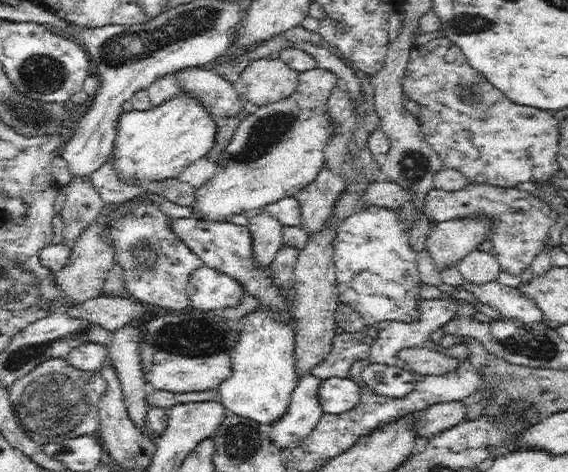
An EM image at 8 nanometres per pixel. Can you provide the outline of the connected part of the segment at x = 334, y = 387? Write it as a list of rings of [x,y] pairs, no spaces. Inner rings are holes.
[[[329,377],[321,380],[318,397],[324,412],[344,413],[358,405],[360,388],[350,377]]]

